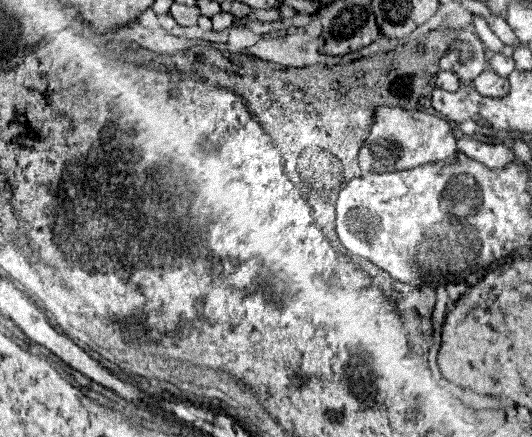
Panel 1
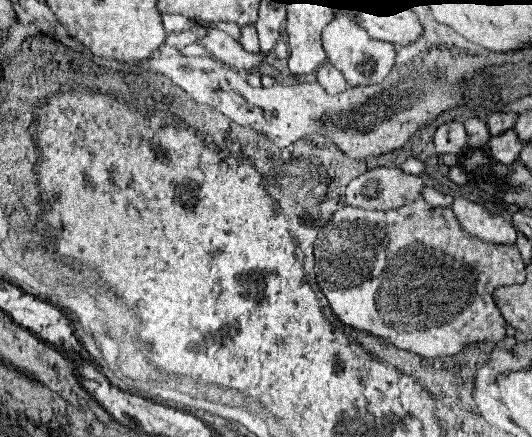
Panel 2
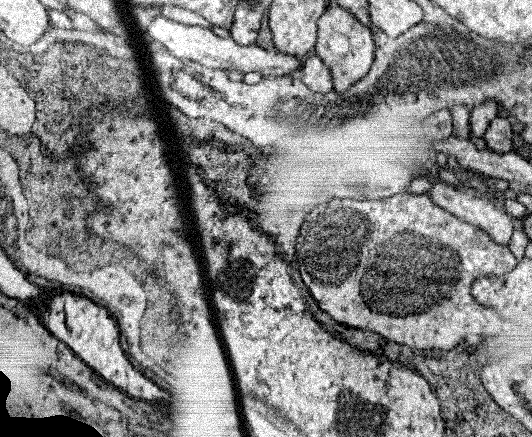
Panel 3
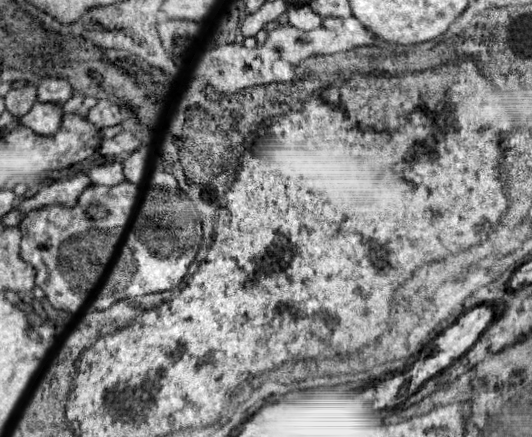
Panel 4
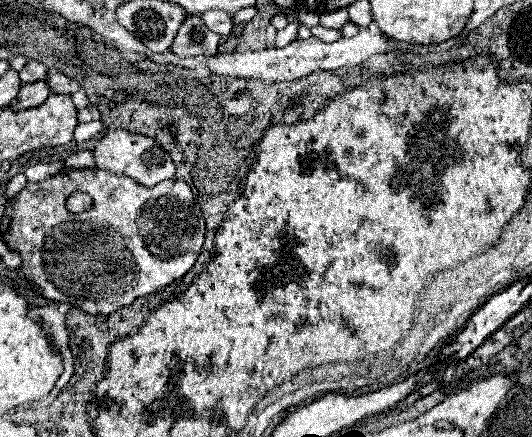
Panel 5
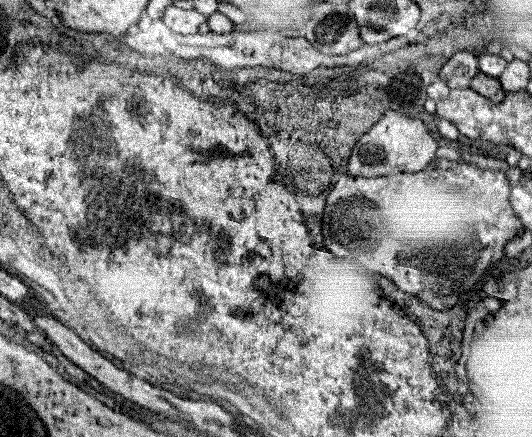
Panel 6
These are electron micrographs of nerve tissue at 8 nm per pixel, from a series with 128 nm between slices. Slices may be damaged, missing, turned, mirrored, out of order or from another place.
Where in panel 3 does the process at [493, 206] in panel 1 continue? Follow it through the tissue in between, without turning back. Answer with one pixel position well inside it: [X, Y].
[398, 265]

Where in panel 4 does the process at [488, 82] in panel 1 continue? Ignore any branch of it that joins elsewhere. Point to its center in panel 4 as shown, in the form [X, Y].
[43, 118]

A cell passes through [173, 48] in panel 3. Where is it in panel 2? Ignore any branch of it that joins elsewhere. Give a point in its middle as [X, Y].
[222, 45]

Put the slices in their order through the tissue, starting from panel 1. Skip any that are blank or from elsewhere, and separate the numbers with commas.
1, 6, 5, 4, 2, 3

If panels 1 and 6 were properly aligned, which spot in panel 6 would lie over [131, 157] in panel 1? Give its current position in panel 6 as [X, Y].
[113, 149]

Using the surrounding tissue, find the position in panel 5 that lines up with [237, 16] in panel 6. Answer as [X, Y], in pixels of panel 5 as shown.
[282, 19]

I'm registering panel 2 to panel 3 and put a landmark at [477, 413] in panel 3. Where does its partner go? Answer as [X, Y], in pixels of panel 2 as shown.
[480, 428]

